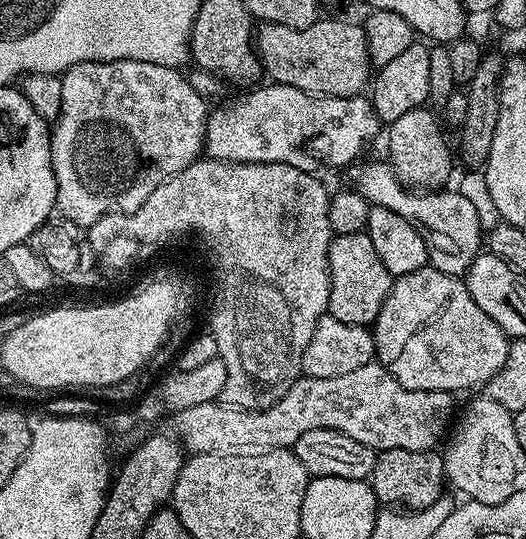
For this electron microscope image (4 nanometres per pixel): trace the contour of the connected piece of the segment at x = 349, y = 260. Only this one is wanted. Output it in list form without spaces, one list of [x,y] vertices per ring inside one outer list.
[[[362,231],[335,235],[329,245],[327,270],[331,273],[328,312],[337,317],[337,321],[370,328],[393,282],[389,269],[385,269],[381,257],[377,257],[377,249],[373,249],[373,241]]]

